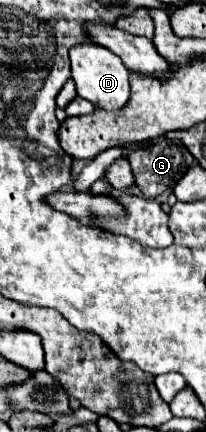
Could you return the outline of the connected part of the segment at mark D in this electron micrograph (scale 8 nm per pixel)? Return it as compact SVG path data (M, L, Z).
M86 43L76 45L76 49L70 49L70 61L72 61L72 79L76 83L76 91L82 99L88 99L96 107L104 111L116 111L122 109L130 99L130 71L124 67L122 59L118 59L112 51L108 51L102 45Z

